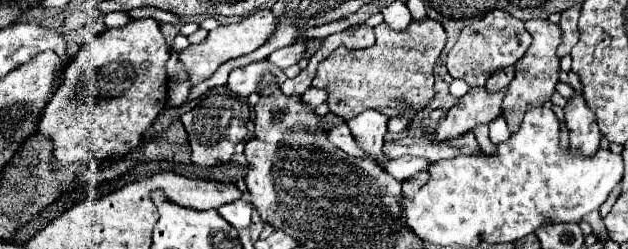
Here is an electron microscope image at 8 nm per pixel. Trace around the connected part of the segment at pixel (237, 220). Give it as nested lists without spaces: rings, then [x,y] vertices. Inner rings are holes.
[[[240,198],[236,202],[230,202],[230,204],[224,204],[222,208],[218,208],[220,216],[230,222],[234,228],[244,228],[248,226],[248,206],[246,202]]]

